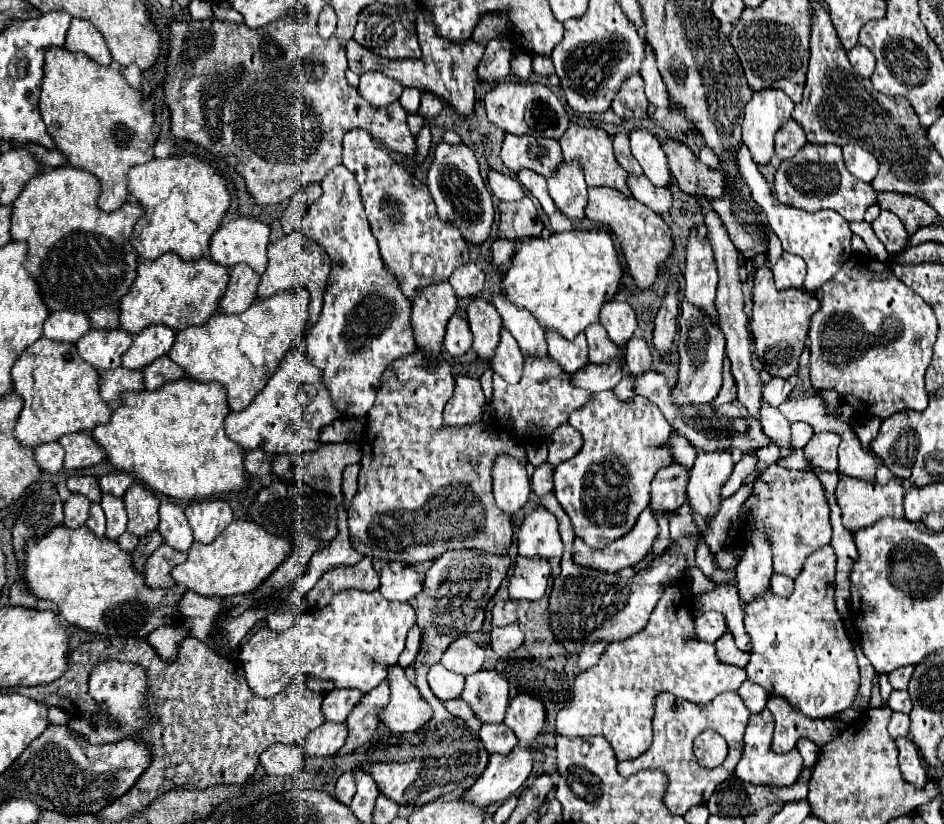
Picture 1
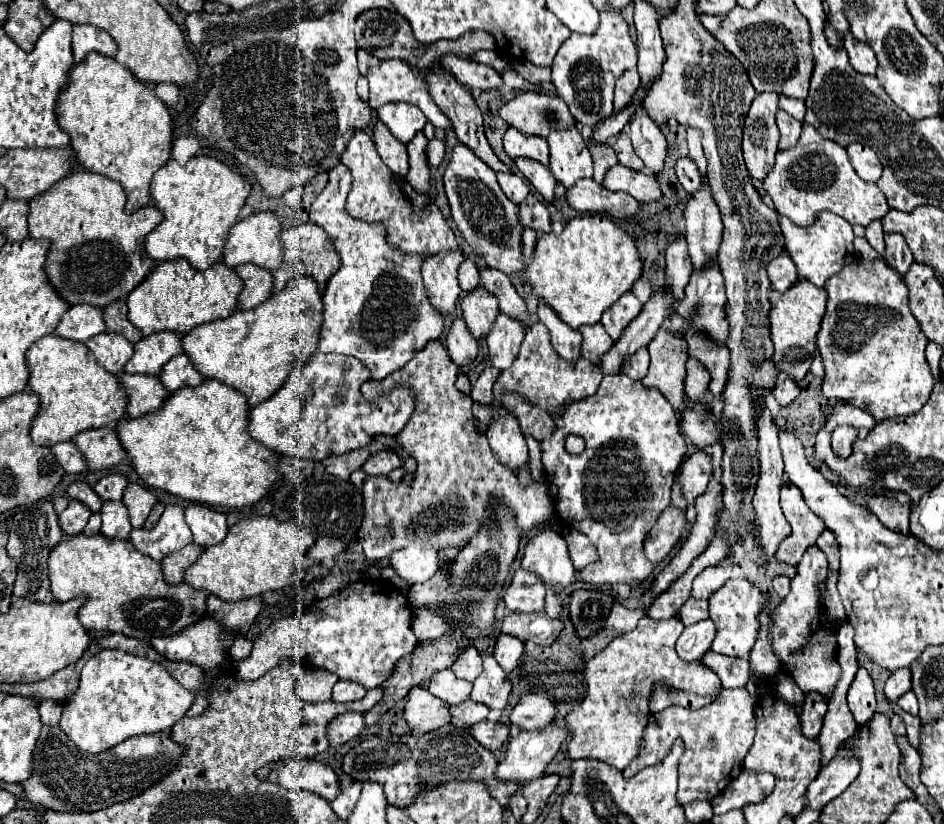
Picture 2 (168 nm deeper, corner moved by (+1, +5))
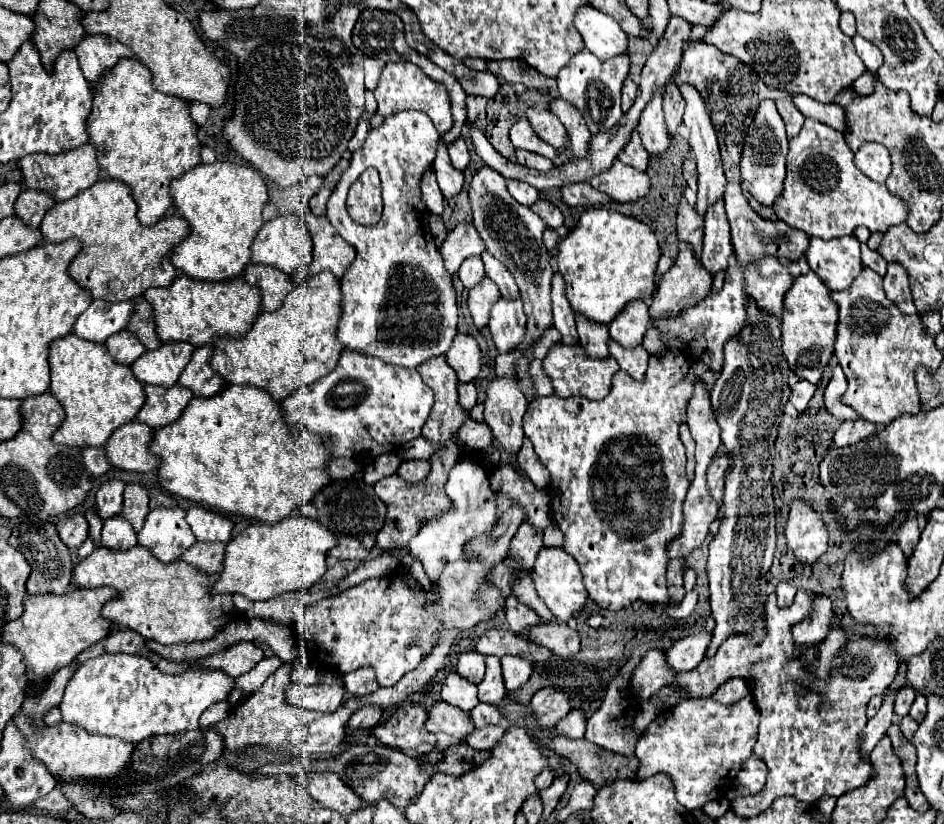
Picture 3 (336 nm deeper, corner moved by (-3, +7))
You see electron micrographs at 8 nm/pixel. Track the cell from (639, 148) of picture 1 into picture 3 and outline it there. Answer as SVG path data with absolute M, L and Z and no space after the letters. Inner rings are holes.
M659 89L651 101L647 103L647 107L641 113L637 131L641 135L643 147L647 149L647 153L651 155L659 155L663 151L667 151L669 147L669 135L667 135L667 125L663 119L663 109L661 109L661 101L663 101L663 93L665 89Z

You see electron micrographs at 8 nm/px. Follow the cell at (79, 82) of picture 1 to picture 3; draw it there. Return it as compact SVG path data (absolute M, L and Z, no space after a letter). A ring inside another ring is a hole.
M121 59L105 73L99 87L93 89L93 111L89 115L87 131L89 141L97 147L97 159L103 173L133 189L139 207L137 217L143 225L155 225L155 221L161 221L167 211L175 207L171 181L201 163L201 143L197 139L197 123L189 115L189 103L153 89L151 71L137 59Z

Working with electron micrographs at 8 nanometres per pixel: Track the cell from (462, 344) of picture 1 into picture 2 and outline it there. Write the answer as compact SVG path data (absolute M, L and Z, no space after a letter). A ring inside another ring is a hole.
M455 319L447 337L447 353L455 365L467 365L477 357L477 341L463 319Z

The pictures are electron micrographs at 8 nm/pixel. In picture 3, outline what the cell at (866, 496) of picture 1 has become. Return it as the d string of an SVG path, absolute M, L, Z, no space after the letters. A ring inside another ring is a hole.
M907 519L899 531L897 531L897 543L901 547L901 551L911 557L911 553L915 551L915 545L919 543L919 537L921 537L921 531L917 527L917 521L915 519Z

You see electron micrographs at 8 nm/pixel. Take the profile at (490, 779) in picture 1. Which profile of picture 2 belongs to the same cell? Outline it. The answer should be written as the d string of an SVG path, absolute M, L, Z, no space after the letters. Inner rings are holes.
M555 725L539 731L519 731L515 737L511 737L505 759L497 765L497 781L527 785L531 779L543 773L565 737L567 729Z

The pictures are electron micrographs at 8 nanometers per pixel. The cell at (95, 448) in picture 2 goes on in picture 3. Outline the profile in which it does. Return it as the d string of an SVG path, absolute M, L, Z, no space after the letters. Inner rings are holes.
M131 421L113 433L105 451L115 467L133 473L147 473L159 467L159 457L149 451L149 441L153 441L153 429L139 421Z

